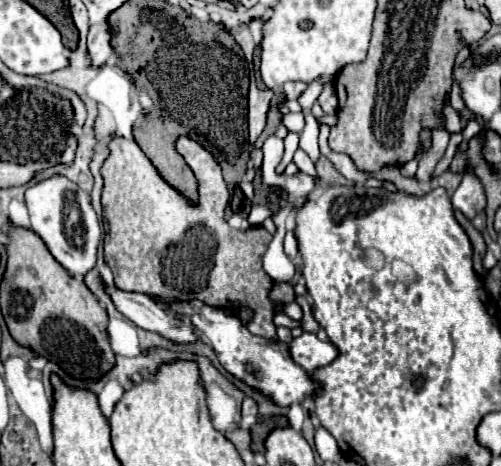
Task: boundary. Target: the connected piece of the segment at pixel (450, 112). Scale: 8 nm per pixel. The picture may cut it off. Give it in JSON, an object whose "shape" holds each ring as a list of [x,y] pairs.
{"shape":[[[446,97],[446,99],[444,99],[444,117],[446,117],[446,129],[448,129],[450,133],[454,133],[454,131],[460,131],[460,129],[462,129],[462,119],[460,119],[458,111],[452,107],[450,97]]]}

